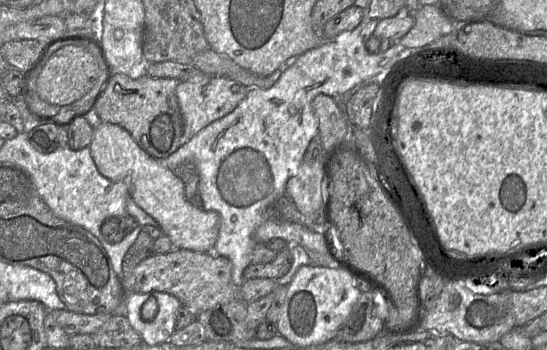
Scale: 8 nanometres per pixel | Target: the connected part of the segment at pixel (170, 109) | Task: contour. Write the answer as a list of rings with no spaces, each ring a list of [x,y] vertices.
[[[115,73],[96,105],[93,119],[121,126],[151,157],[167,158],[183,145],[185,121],[176,97],[180,82],[171,78],[153,78],[147,74],[132,78],[127,74]]]

